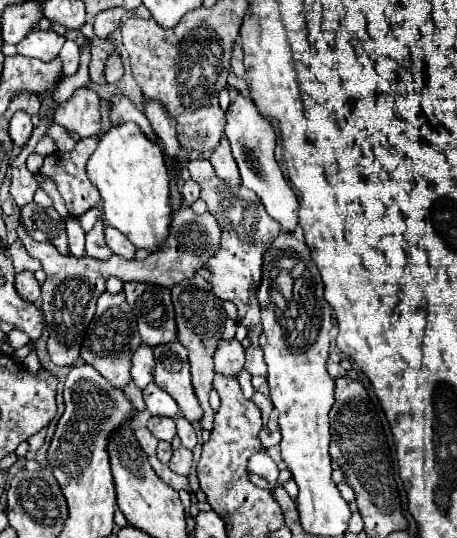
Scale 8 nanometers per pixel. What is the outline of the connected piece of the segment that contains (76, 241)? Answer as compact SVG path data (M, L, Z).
M75 217L67 219L67 243L69 243L69 253L75 257L83 257L85 251L85 233L79 227L79 221Z

